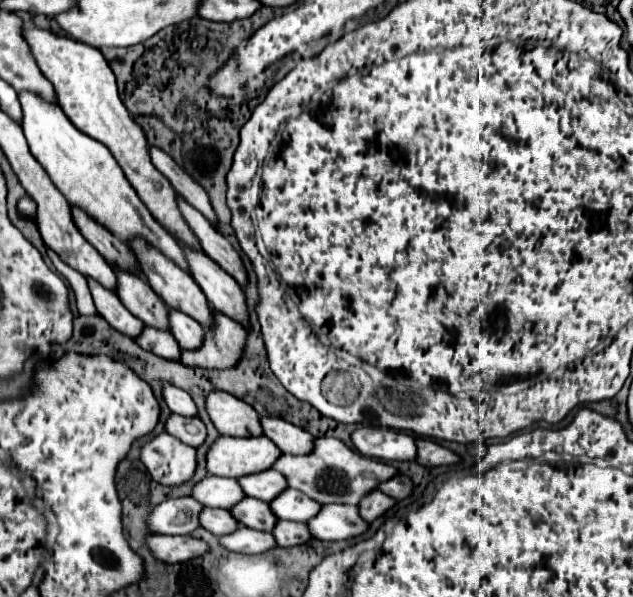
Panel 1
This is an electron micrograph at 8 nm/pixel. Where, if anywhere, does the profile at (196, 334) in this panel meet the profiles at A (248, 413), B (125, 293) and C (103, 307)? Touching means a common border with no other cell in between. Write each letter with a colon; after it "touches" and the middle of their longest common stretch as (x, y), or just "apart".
A: apart
B: touches (168, 320)
C: apart

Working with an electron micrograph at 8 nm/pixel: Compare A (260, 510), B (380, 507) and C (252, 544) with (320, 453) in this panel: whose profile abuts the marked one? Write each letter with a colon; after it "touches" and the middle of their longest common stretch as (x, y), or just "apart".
A: apart
B: touches (366, 495)
C: apart

